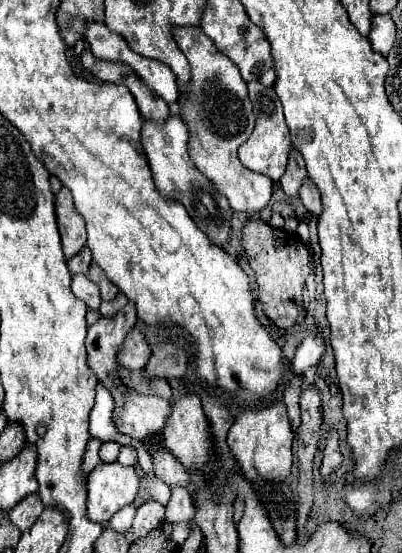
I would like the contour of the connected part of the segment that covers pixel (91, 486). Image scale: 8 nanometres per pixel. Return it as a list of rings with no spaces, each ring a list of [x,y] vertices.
[[[98,464],[88,476],[88,518],[108,522],[120,508],[134,502],[140,478],[134,468]]]

